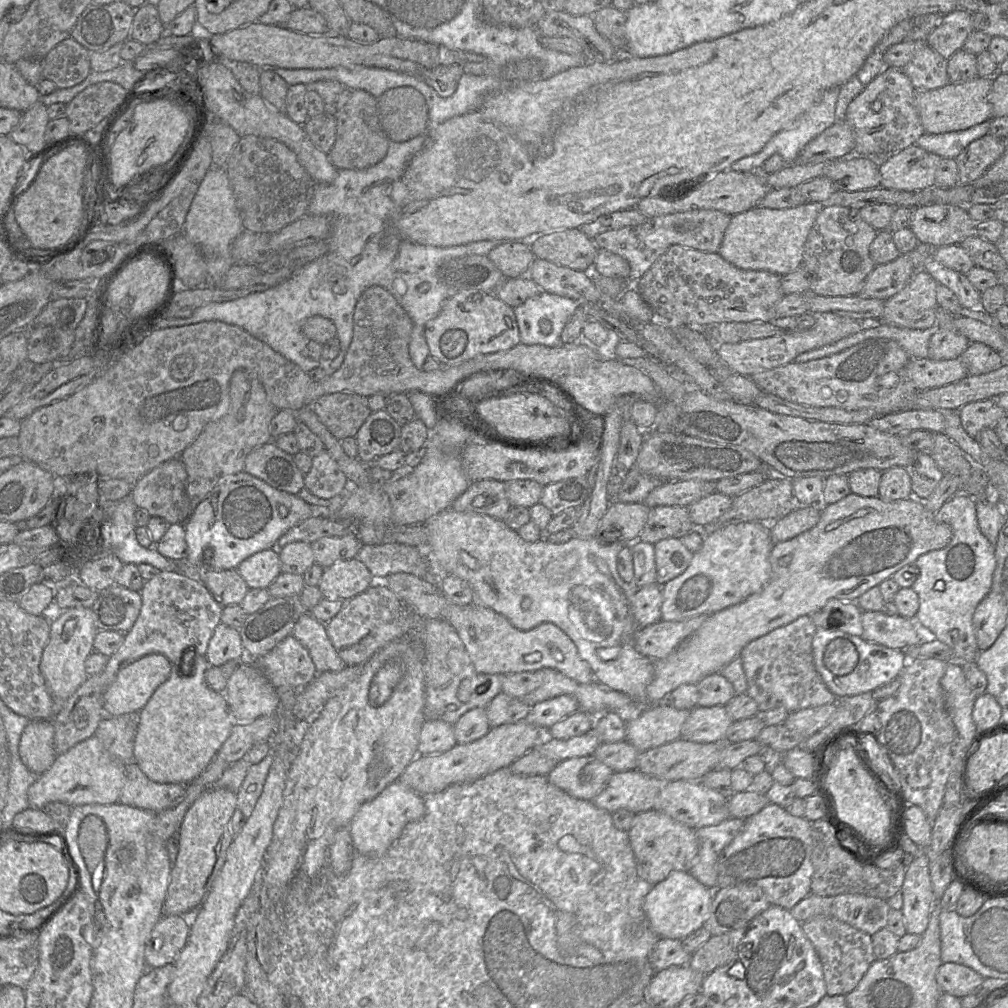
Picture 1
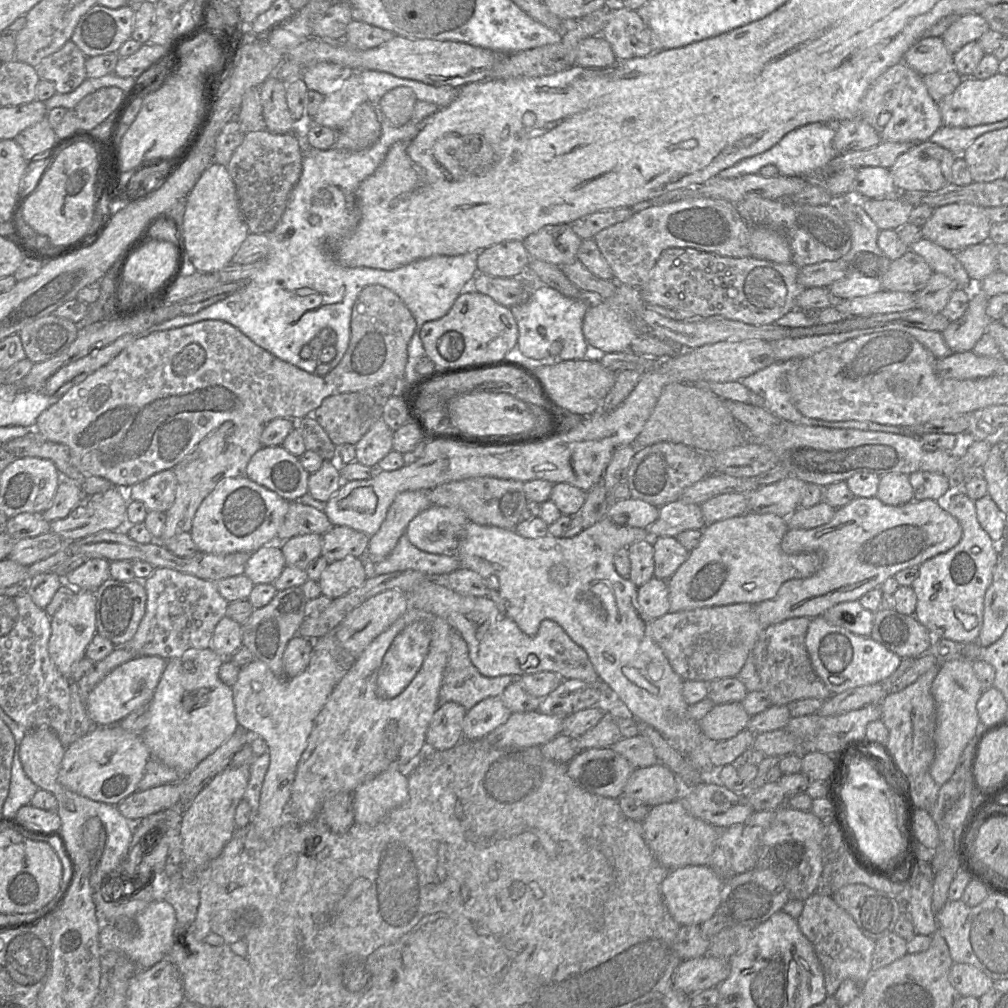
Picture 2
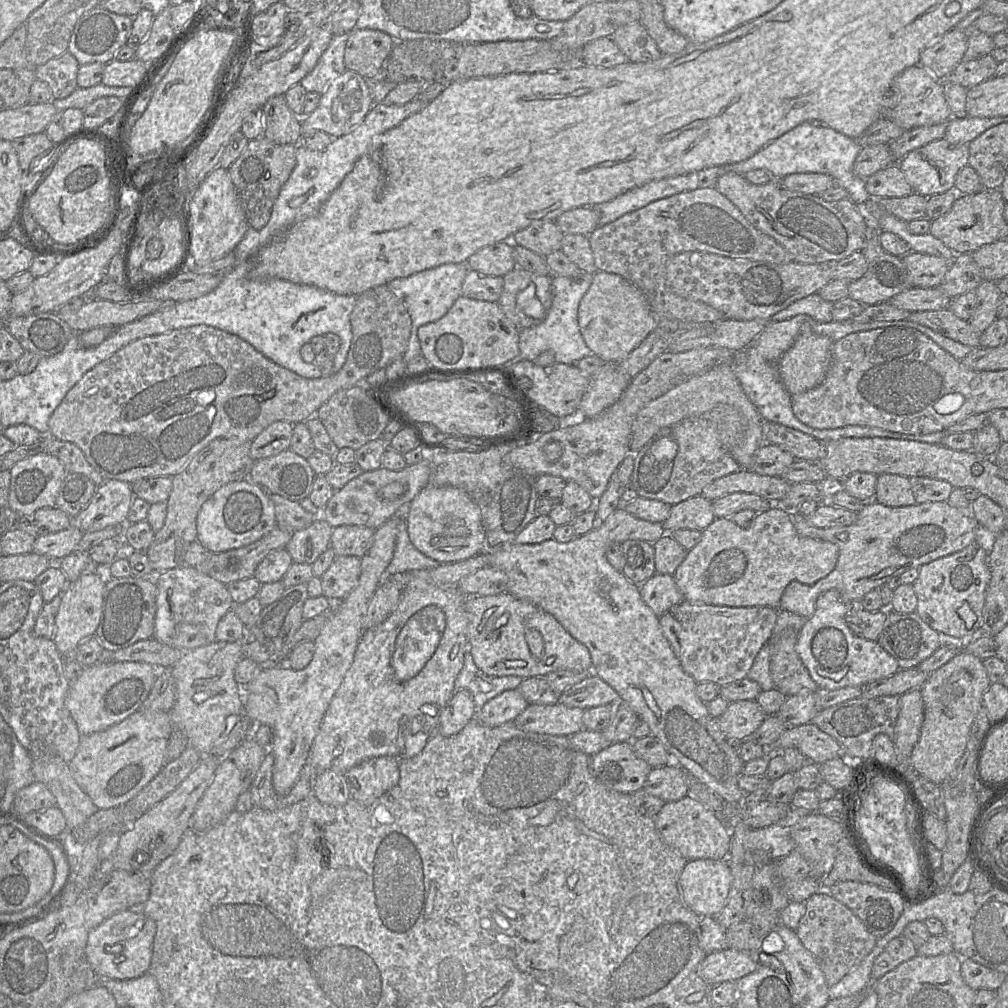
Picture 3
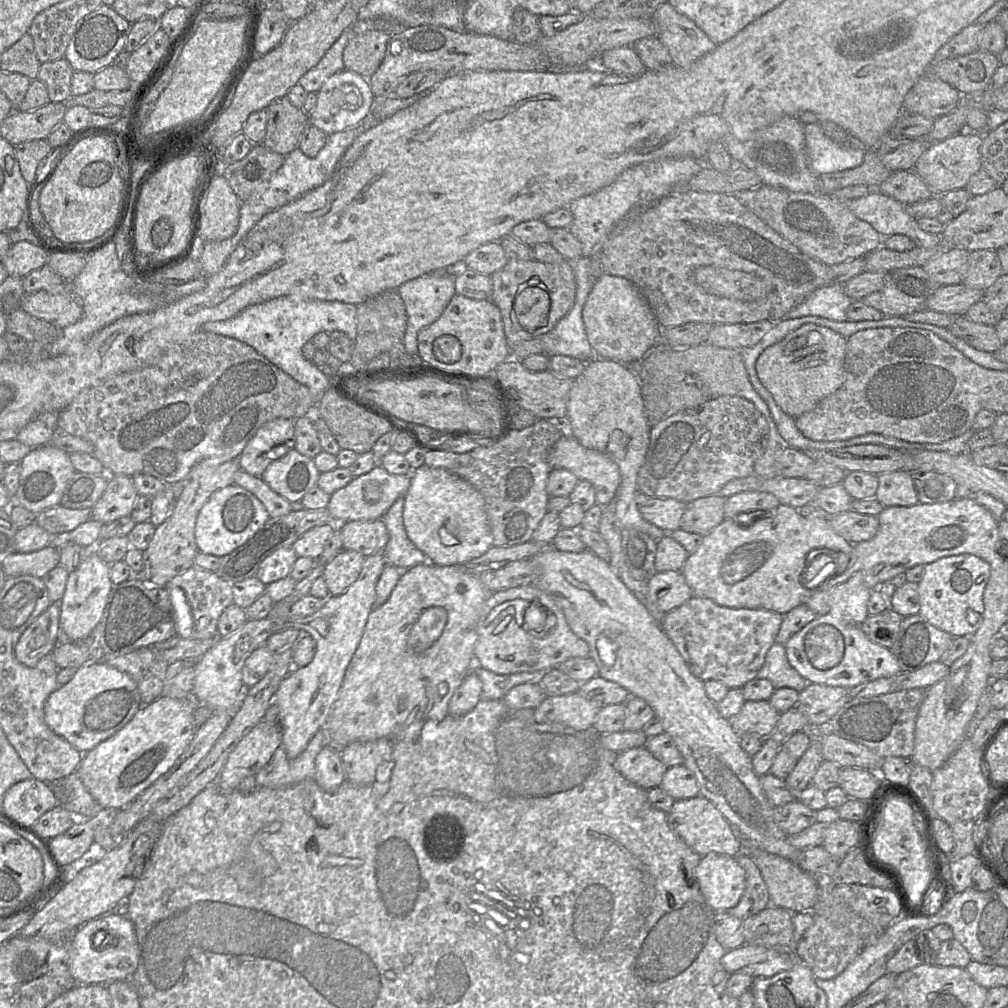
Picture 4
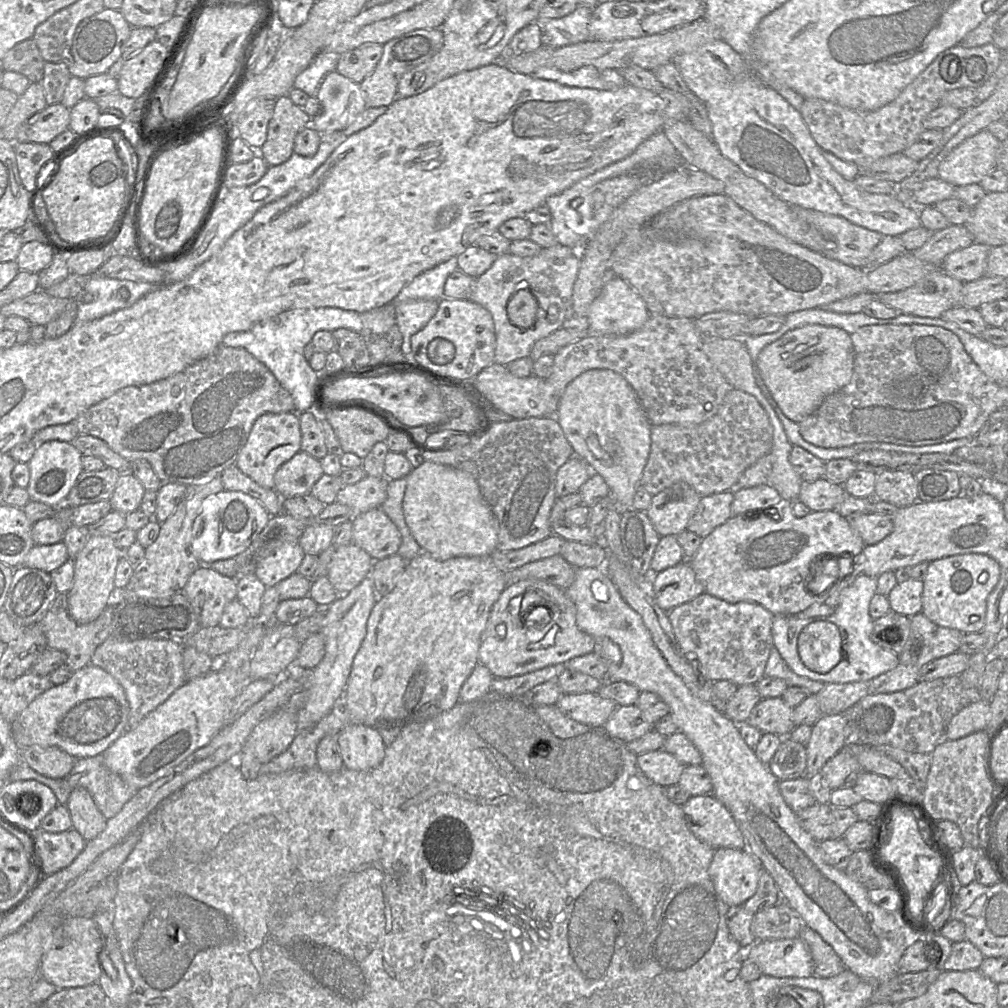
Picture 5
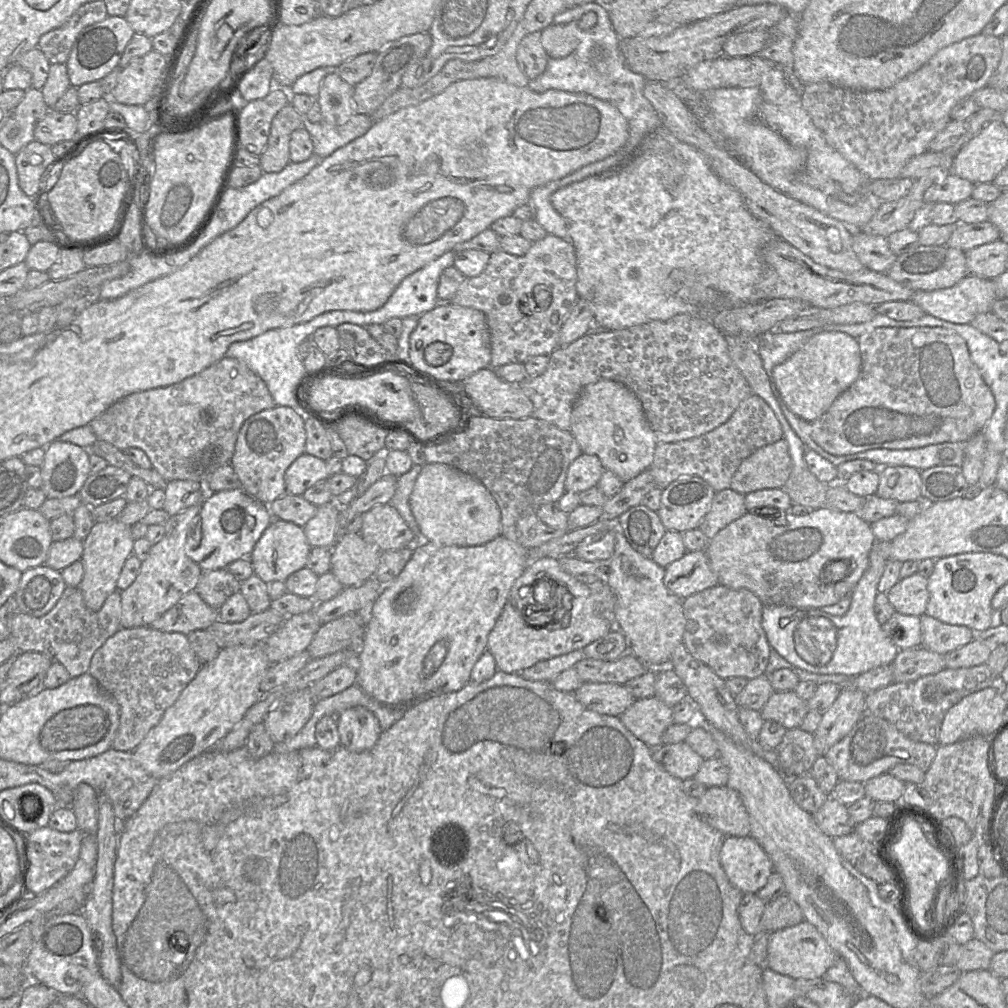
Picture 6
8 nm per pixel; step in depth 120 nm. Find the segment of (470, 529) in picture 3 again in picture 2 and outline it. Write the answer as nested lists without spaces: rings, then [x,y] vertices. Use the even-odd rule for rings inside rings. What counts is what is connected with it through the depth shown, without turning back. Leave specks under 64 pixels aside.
[[[432,504],[409,522],[405,534],[422,551],[455,554],[469,522],[465,513],[458,508]]]

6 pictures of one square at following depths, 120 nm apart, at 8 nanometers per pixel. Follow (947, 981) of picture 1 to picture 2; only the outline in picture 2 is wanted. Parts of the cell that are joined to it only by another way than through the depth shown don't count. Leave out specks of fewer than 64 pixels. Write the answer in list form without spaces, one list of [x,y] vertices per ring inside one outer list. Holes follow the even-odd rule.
[[[954,963],[949,980],[961,996],[981,997],[993,985],[994,980],[971,964]]]

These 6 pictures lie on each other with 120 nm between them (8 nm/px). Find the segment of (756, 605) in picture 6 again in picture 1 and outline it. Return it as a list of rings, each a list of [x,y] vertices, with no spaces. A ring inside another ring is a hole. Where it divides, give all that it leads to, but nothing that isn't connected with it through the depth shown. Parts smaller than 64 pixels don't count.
[[[700,614],[682,621],[660,620],[639,628],[635,638],[635,648],[652,660],[664,659],[698,629],[707,616]]]

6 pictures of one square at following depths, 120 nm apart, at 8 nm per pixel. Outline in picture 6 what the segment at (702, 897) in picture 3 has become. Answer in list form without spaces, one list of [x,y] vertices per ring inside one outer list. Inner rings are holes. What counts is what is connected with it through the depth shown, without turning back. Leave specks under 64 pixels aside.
[[[750,836],[726,837],[720,861],[730,882],[744,894],[757,893],[774,872],[771,859]]]

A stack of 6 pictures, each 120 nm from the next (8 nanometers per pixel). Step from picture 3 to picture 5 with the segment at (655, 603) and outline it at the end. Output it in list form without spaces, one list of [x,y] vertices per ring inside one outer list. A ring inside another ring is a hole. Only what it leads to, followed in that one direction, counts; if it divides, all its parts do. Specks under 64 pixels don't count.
[[[688,559],[651,574],[651,589],[657,604],[666,612],[705,592]]]

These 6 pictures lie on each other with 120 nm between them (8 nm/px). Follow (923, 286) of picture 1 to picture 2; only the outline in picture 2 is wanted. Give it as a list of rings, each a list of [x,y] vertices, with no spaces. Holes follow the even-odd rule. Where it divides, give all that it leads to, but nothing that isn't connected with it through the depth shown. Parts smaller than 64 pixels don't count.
[[[933,273],[927,285],[915,293],[916,308],[927,312],[940,313],[945,308],[958,284],[942,273]]]

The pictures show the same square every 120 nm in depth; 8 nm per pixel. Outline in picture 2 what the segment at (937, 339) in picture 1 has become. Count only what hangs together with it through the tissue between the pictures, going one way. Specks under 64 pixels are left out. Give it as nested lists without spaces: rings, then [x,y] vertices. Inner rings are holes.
[[[972,287],[972,296],[965,313],[958,320],[951,321],[941,333],[953,353],[972,351],[990,322],[986,313],[988,297],[975,289]]]

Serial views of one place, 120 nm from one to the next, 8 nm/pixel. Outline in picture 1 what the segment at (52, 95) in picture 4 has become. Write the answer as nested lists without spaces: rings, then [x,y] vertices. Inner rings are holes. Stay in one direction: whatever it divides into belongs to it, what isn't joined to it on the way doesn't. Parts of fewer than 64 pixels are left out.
[[[72,37],[52,48],[42,61],[42,79],[53,81],[58,88],[82,82],[90,73],[90,51]]]

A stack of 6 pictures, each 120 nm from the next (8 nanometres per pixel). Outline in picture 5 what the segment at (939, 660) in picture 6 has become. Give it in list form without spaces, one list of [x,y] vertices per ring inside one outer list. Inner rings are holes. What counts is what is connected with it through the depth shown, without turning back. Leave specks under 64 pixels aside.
[[[900,663],[894,669],[870,680],[868,693],[870,695],[876,695],[908,689],[921,681],[919,670],[920,668]]]

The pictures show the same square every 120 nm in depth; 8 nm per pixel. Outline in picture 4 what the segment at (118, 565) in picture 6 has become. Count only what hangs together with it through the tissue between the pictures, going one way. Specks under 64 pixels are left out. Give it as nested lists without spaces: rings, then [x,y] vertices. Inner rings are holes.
[[[92,549],[87,558],[76,569],[69,572],[66,589],[59,602],[59,625],[63,639],[75,642],[92,635],[102,618],[113,585],[110,578],[110,565]]]

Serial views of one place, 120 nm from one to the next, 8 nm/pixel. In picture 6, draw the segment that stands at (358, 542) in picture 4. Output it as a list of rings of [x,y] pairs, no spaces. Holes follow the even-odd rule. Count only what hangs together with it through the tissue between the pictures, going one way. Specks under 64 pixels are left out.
[[[380,504],[362,514],[363,523],[360,535],[368,542],[376,545],[381,552],[397,550],[416,543],[416,536],[405,523],[399,512],[391,504]]]

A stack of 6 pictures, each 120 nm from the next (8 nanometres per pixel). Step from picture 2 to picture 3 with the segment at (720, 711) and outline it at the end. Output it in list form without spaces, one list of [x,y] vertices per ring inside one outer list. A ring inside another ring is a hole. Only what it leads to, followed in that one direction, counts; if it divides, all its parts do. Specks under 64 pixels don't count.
[[[756,700],[730,702],[725,712],[716,718],[716,724],[725,737],[741,743],[747,740],[767,717]]]

